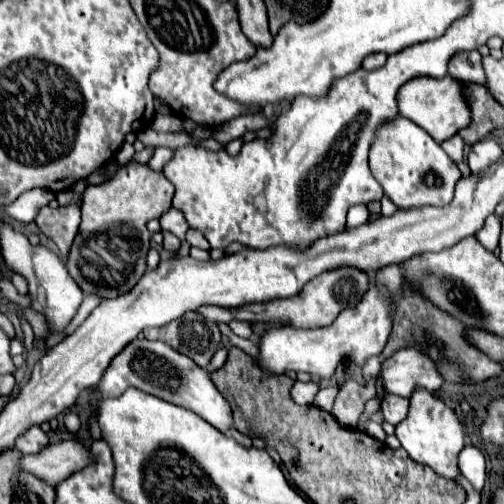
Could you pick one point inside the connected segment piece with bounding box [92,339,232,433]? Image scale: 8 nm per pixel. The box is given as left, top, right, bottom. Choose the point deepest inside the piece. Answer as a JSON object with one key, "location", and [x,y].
{"location":[151,366]}

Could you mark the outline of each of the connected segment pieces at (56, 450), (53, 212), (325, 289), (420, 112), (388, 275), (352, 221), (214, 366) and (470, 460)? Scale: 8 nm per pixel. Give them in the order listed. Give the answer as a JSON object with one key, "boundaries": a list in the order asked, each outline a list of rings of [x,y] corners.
{"boundaries":[[[[70,439],[48,445],[40,453],[24,455],[20,463],[24,471],[34,473],[38,479],[48,481],[50,485],[58,485],[72,473],[84,469],[84,465],[92,463],[92,453],[82,443]]],[[[48,205],[42,207],[36,215],[34,221],[40,231],[44,235],[48,235],[60,249],[62,259],[68,257],[68,249],[78,233],[78,225],[80,225],[80,209],[76,205],[68,205],[68,207],[58,207],[58,209],[50,209]]],[[[334,269],[328,273],[322,273],[320,277],[312,279],[308,285],[304,285],[304,289],[296,295],[296,297],[288,297],[288,299],[272,299],[266,303],[252,303],[252,305],[242,305],[236,309],[224,309],[224,307],[214,307],[214,305],[204,305],[204,309],[196,309],[202,317],[208,317],[208,321],[224,321],[230,323],[234,319],[238,321],[248,321],[248,323],[256,323],[256,321],[272,321],[272,323],[282,323],[282,325],[292,325],[292,327],[300,327],[300,329],[314,329],[314,327],[324,327],[330,325],[338,313],[346,307],[354,307],[358,305],[360,297],[366,293],[368,289],[368,275],[358,271],[358,269]]],[[[418,77],[408,81],[400,87],[400,93],[396,95],[400,115],[414,121],[418,127],[422,127],[436,143],[442,143],[456,135],[460,129],[464,129],[470,123],[470,109],[464,99],[462,83],[444,77],[444,79],[430,79],[430,77]]],[[[386,265],[380,271],[376,271],[376,277],[380,279],[380,285],[386,285],[392,295],[400,293],[400,283],[402,283],[402,273],[398,265]]],[[[354,205],[347,213],[346,225],[356,227],[356,225],[362,225],[364,221],[368,221],[368,219],[370,219],[370,213],[368,213],[366,205],[358,205],[358,207]]],[[[221,347],[212,357],[209,365],[208,365],[208,372],[212,373],[213,371],[219,369],[224,365],[226,359],[228,357],[228,350],[224,347]]],[[[466,445],[458,455],[458,469],[478,491],[482,491],[486,481],[486,459],[482,451],[474,445]]]]}

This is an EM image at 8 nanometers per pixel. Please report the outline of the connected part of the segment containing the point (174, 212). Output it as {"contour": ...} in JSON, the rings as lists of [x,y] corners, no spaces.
{"contour":[[[170,209],[168,213],[164,213],[164,215],[160,217],[160,227],[162,227],[162,231],[174,233],[180,241],[186,241],[188,223],[186,223],[184,215],[182,215],[178,209]]]}

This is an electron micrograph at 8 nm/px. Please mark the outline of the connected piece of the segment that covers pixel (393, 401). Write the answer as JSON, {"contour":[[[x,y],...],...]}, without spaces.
{"contour":[[[392,393],[386,395],[386,399],[382,401],[382,413],[388,423],[398,425],[408,415],[408,399],[400,395],[392,395]]]}

